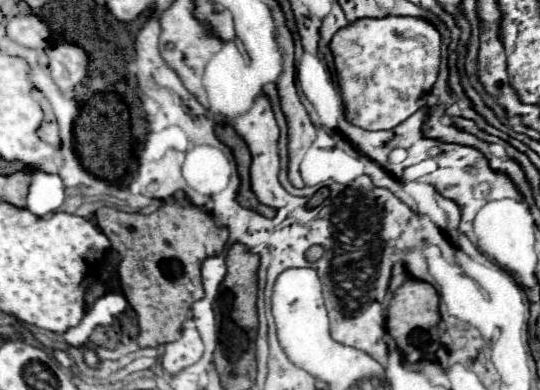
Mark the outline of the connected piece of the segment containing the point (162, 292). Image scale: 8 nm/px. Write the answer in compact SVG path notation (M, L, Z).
M166 201L150 215L100 207L96 211L96 221L100 231L122 257L118 273L124 297L138 315L138 345L158 347L178 339L182 323L188 319L190 305L204 295L200 265L204 259L216 257L224 251L228 231L218 227L206 209L174 201Z

